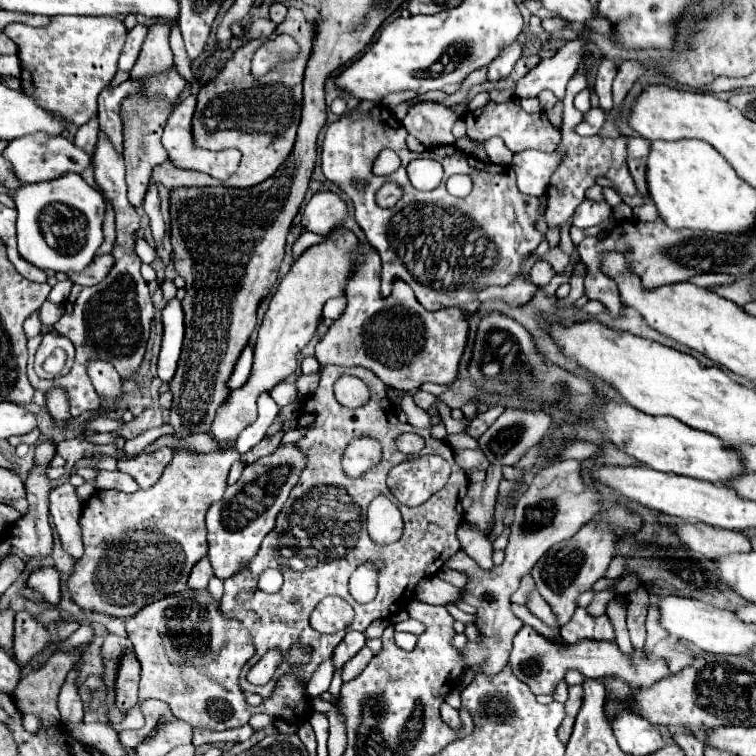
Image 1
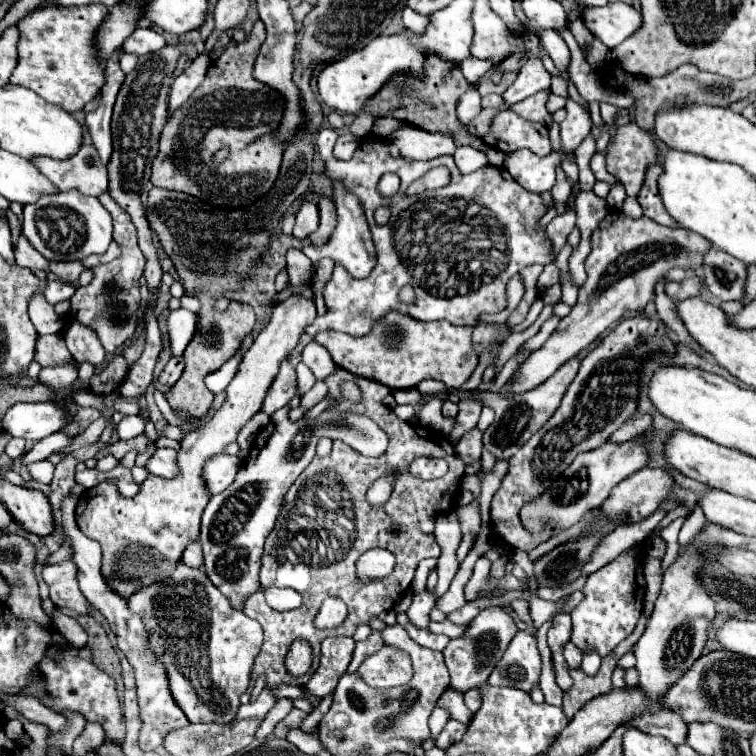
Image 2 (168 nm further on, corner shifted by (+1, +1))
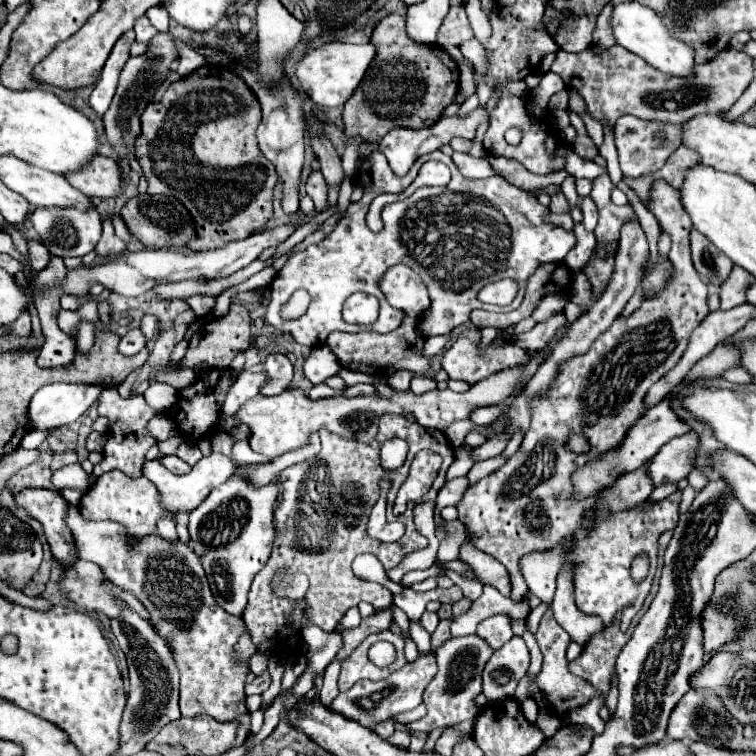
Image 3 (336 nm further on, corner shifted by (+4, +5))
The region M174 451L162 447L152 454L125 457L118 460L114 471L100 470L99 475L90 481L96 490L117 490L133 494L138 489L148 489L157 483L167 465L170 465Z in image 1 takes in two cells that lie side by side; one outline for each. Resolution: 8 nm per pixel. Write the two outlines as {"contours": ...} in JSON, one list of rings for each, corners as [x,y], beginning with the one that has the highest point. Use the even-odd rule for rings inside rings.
{"contours":[[[[162,447],[152,454],[125,457],[118,460],[117,468],[124,473],[131,474],[139,485],[139,488],[148,489],[157,483],[167,465],[170,465],[174,451],[169,447]]],[[[115,468],[114,471],[100,470],[99,475],[92,479],[90,484],[96,490],[117,490],[129,494],[133,494],[140,489],[137,480],[131,474],[120,471],[119,468]]]]}

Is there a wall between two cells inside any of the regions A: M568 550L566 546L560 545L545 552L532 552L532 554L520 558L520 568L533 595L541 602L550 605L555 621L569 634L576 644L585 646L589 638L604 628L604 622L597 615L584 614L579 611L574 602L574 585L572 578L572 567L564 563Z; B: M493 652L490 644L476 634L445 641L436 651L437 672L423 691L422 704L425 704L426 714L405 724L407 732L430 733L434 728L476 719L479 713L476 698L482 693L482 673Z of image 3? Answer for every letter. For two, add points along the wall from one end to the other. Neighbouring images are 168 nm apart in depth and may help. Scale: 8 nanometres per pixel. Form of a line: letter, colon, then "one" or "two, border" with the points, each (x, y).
A: two, border (564, 563), (559, 568), (555, 579), (555, 589), (551, 604)
B: one

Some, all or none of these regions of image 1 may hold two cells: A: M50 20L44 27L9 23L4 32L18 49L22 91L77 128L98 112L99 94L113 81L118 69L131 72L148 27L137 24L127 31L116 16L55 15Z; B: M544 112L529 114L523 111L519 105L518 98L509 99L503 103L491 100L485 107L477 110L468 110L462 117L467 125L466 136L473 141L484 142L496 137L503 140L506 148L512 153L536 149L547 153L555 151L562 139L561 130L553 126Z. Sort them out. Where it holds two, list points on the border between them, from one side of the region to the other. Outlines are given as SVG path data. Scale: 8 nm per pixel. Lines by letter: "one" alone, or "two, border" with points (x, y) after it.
A: two, border (128, 31), (125, 34), (118, 56), (118, 68)
B: one

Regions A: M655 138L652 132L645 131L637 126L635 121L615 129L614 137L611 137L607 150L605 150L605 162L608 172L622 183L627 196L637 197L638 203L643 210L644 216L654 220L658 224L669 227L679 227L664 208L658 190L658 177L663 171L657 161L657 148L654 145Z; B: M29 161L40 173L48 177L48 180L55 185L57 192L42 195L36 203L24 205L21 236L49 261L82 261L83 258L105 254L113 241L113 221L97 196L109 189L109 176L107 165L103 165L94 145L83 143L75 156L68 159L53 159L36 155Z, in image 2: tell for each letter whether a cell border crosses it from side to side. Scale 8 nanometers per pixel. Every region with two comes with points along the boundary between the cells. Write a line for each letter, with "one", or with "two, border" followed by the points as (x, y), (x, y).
A: two, border (657, 162), (651, 162), (645, 169), (643, 182), (636, 194), (637, 196)
B: two, border (57, 191), (76, 188), (85, 195), (96, 197)

